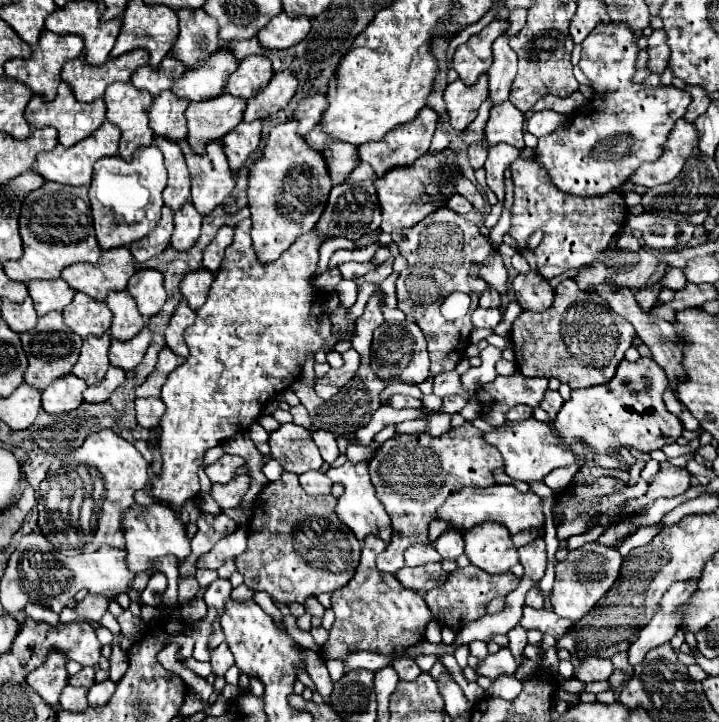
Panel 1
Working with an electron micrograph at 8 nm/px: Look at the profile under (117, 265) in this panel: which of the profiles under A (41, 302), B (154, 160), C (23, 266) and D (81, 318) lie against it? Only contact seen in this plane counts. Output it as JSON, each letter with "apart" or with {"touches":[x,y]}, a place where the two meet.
{"A":{"touches":[68,283]},"B":{"touches":[115,247]},"C":{"touches":[81,261]},"D":{"touches":[90,296]}}

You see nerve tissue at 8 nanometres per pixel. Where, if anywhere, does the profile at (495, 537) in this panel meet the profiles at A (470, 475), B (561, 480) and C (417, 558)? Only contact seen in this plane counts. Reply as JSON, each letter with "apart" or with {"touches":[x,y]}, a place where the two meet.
{"A":"apart","B":"apart","C":"apart"}

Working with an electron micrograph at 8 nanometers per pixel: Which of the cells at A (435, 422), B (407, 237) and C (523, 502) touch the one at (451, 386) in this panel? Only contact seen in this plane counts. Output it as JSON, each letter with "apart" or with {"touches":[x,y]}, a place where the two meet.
{"A":"apart","B":{"touches":[437,375]},"C":"apart"}

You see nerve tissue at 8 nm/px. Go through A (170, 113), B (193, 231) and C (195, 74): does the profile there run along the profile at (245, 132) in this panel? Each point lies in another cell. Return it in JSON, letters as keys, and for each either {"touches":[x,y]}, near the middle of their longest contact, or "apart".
{"A":"apart","B":"apart","C":"apart"}

